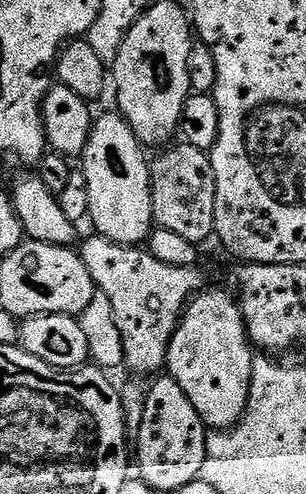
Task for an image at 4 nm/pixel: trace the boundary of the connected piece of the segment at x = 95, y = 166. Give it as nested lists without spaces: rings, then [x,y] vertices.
[[[118,113],[94,120],[81,156],[81,169],[89,185],[89,223],[98,234],[114,243],[143,245],[153,230],[151,164],[148,152],[133,129]]]

